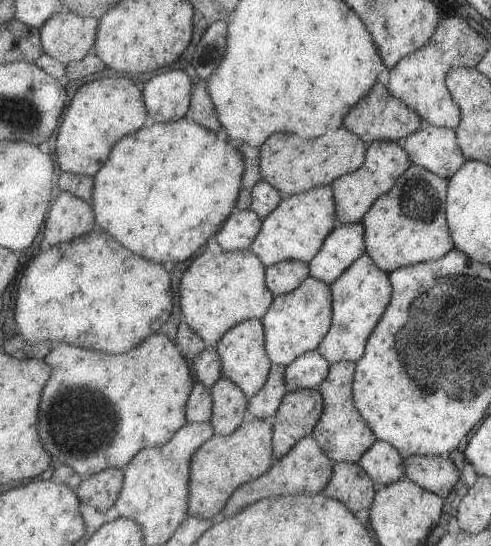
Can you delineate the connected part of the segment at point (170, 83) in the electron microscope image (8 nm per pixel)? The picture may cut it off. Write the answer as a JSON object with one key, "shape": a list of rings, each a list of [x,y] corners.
{"shape":[[[171,70],[152,77],[143,93],[151,122],[167,123],[184,118],[191,109],[196,80],[186,70]]]}

